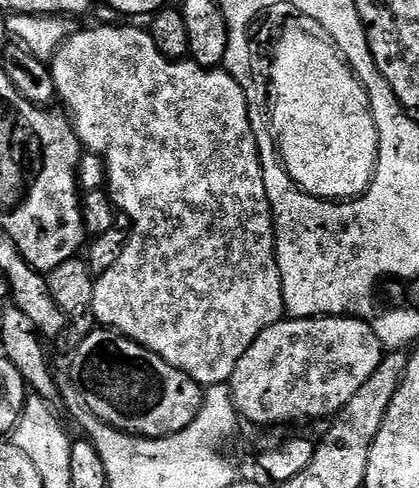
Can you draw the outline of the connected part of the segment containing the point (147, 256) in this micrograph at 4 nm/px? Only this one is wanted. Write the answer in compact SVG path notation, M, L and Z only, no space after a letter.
M143 27L142 29L92 28L89 32L77 31L58 49L56 56L50 62L50 67L52 70L52 77L54 78L54 86L56 87L56 95L59 103L64 103L65 106L63 105L63 107L70 113L72 126L76 130L76 137L78 137L81 145L83 145L89 153L96 153L100 157L103 157L105 170L107 172L107 192L112 197L112 202L115 207L119 209L123 215L127 216L130 225L128 241L122 250L122 258L118 258L118 262L114 262L114 266L110 266L110 270L101 272L95 277L96 285L94 286L94 302L92 303L92 316L94 320L100 323L97 325L103 326L105 329L114 332L119 332L121 336L129 336L134 342L146 346L146 350L158 354L158 358L170 362L170 366L182 370L187 376L198 381L201 386L228 384L234 374L234 366L238 366L238 358L242 358L242 354L246 354L246 350L250 350L250 346L256 341L258 334L262 334L262 330L274 326L279 320L285 319L286 316L284 311L284 295L282 294L282 274L278 270L278 262L276 261L276 228L272 224L272 203L268 200L268 191L266 190L266 164L262 159L261 141L256 140L254 126L251 124L247 94L243 92L242 86L240 86L230 73L225 70L221 70L220 68L203 68L193 62L191 58L174 61L168 60L155 48L154 38L152 38L150 32Z

